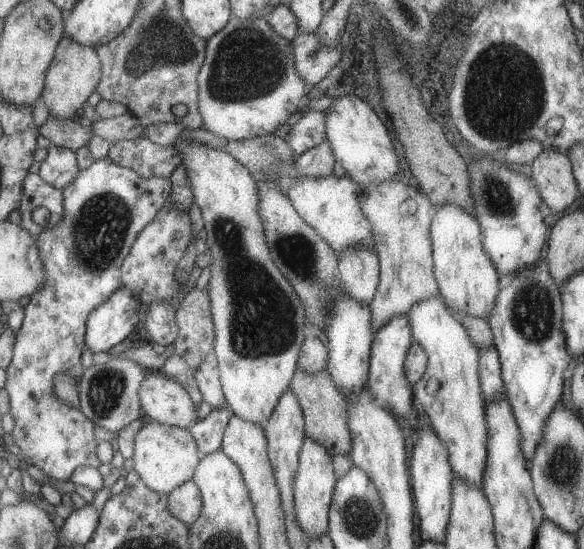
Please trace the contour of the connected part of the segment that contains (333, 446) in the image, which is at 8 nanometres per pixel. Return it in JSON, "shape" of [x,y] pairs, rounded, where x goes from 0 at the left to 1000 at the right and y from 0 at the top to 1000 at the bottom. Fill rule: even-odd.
{"shape":[[[510,670],[497,694],[495,710],[509,723],[521,756],[521,787],[546,805],[570,832],[579,825],[598,829],[601,821],[601,791],[594,772],[594,736],[580,703],[570,694],[560,672],[538,681]]]}

